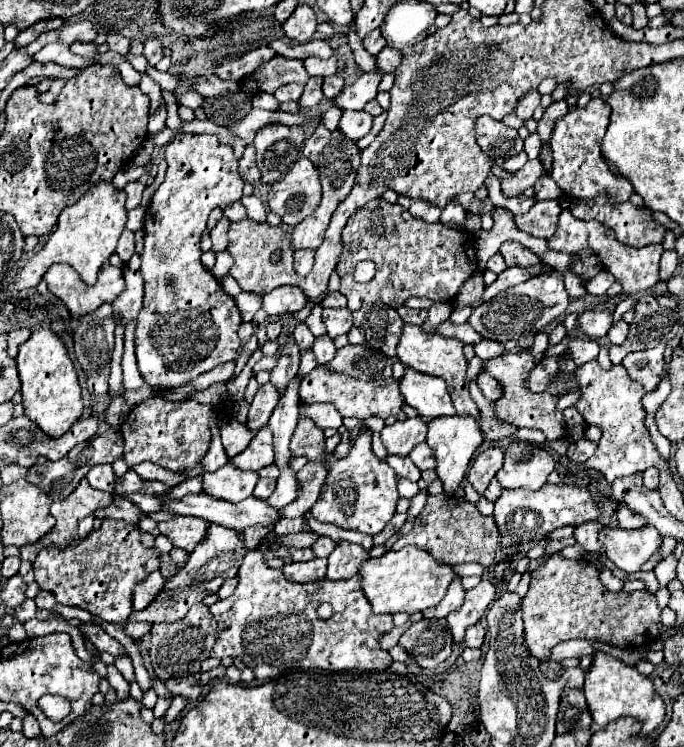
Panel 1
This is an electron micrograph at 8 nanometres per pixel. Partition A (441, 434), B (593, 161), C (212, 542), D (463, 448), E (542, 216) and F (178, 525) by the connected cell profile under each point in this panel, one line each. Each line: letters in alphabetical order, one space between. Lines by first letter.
A D
B
C
E
F

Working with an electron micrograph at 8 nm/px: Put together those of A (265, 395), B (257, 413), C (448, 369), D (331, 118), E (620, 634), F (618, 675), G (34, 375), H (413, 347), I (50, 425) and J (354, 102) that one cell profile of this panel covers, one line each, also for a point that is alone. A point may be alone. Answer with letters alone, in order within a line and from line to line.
A B
C H
D
E
F
G I
J

